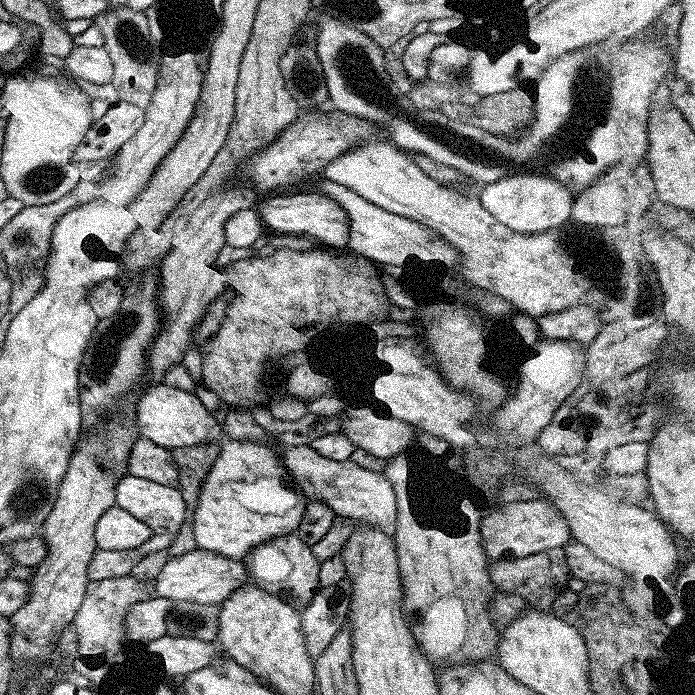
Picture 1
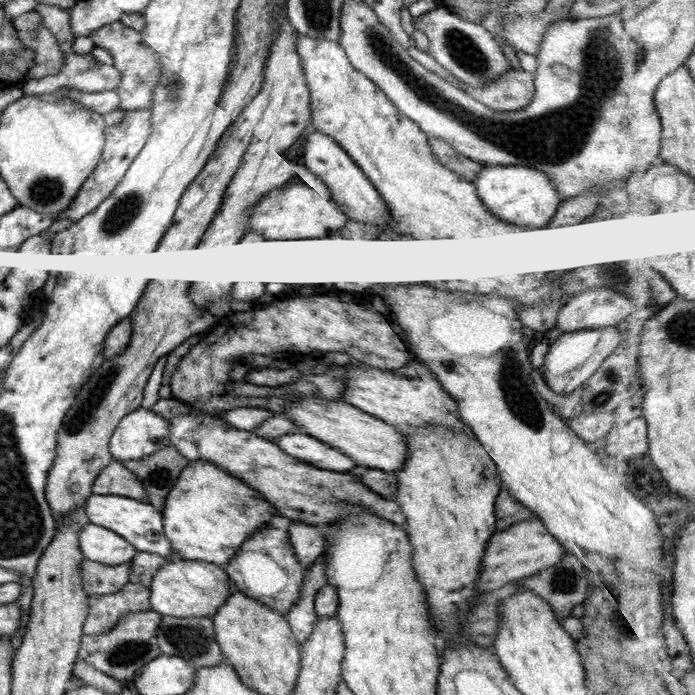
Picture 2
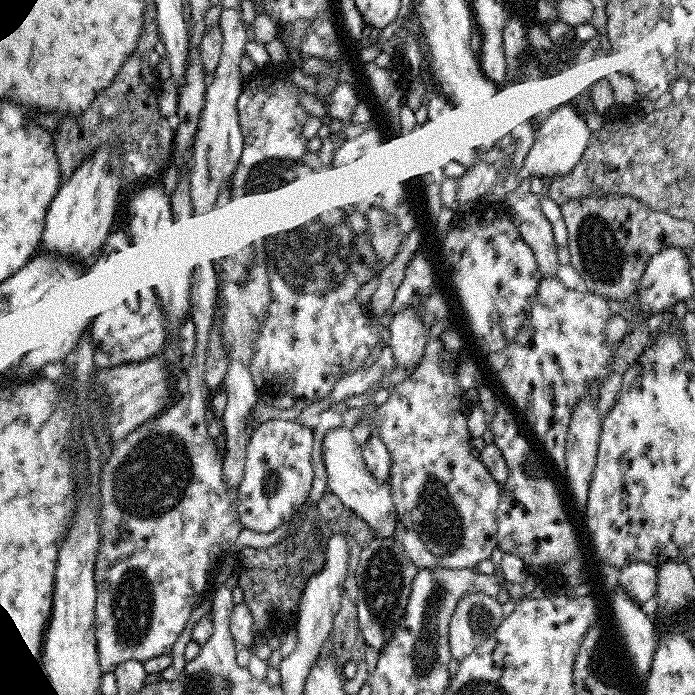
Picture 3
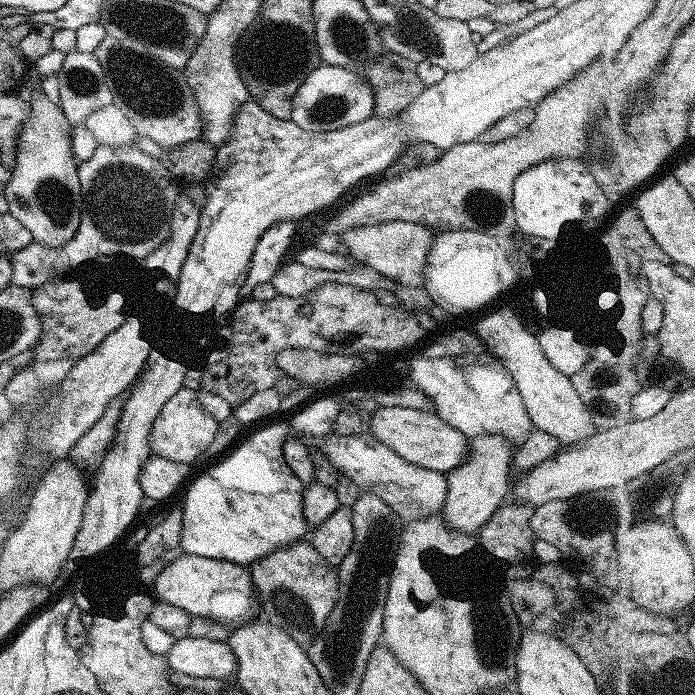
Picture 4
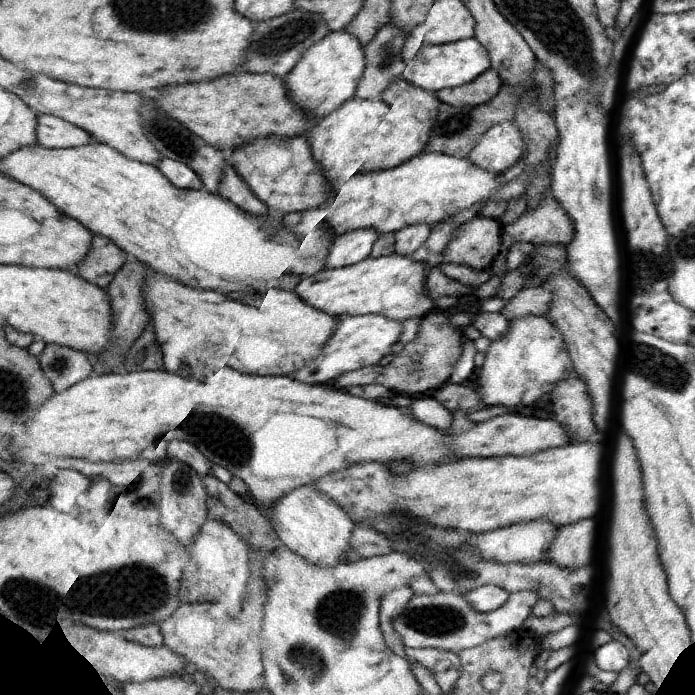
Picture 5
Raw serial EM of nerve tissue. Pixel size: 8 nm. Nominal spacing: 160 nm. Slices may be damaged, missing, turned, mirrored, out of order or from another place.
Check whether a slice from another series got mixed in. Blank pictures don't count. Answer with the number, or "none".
3

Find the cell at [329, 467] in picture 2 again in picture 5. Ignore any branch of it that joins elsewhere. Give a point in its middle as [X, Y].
[347, 248]

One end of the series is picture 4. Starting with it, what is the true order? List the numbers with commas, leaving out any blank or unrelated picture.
4, 1, 2, 5

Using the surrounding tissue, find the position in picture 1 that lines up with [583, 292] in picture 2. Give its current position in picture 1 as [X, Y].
[575, 284]

